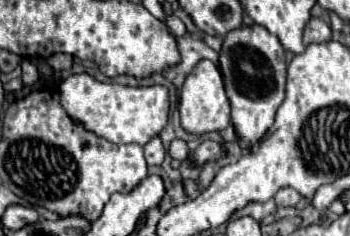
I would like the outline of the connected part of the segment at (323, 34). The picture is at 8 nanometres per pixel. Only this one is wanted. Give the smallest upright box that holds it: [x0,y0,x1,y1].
[304,17,332,45]

